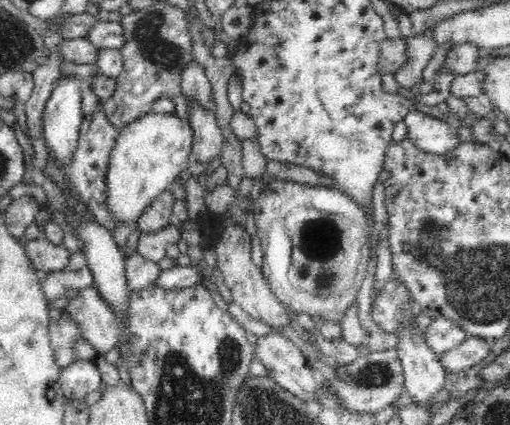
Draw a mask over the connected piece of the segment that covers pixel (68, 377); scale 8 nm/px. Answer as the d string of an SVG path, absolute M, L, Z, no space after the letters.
M76 360L61 369L59 382L63 394L69 401L83 400L88 393L100 387L101 373L91 361Z

